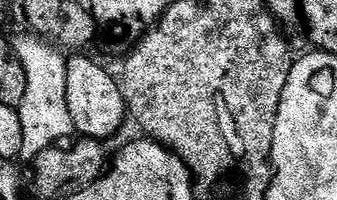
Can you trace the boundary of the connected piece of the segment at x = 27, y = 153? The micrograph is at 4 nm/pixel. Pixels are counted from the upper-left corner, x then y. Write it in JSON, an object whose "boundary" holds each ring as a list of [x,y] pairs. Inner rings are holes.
{"boundary":[[[40,44],[32,46],[19,45],[16,57],[22,62],[26,73],[26,93],[17,112],[22,124],[22,150],[19,159],[31,162],[42,152],[57,145],[69,133],[75,131],[73,119],[70,117],[69,106],[66,101],[66,70],[67,57],[59,47],[50,48],[52,60],[44,56],[44,48]]]}

